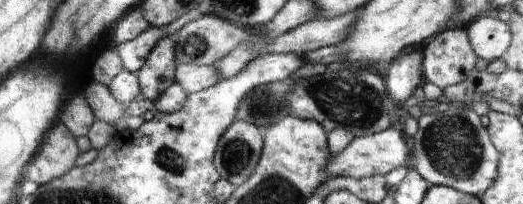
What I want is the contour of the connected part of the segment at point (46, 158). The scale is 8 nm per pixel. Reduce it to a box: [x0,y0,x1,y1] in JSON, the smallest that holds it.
[28,123,82,185]

